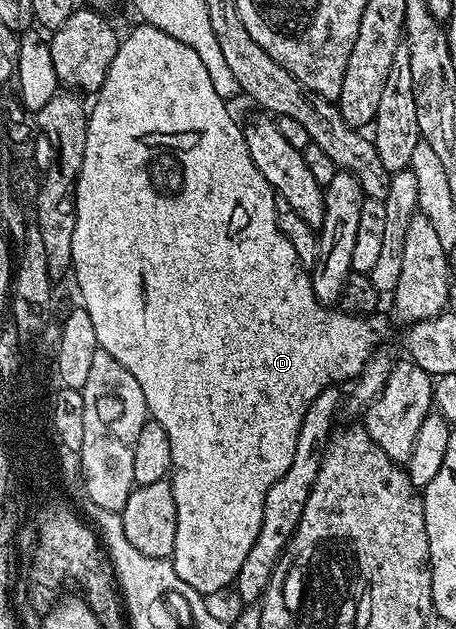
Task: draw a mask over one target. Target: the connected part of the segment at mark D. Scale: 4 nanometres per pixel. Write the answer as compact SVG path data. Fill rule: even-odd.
M145 22L139 25L121 37L116 58L112 58L112 66L88 112L84 162L74 186L76 230L72 230L72 276L78 279L78 288L82 291L80 304L88 310L88 318L92 318L99 349L112 354L112 358L140 382L147 413L164 426L164 434L168 434L168 442L172 442L172 483L176 498L176 546L172 563L178 577L188 582L192 590L205 594L231 587L237 581L240 566L244 566L244 558L248 558L248 550L252 550L252 542L256 542L268 490L272 490L272 482L292 466L300 422L304 422L308 406L316 402L316 394L337 385L337 380L350 382L357 377L362 366L379 351L378 343L386 332L386 320L382 314L365 318L351 316L349 312L320 303L307 265L300 262L296 250L292 250L292 242L288 242L280 230L274 205L276 193L264 174L256 170L256 162L252 162L252 154L248 154L243 125L230 117L227 101L216 94L204 62L200 62L192 46L176 42L172 34L164 34Z

